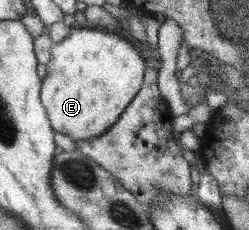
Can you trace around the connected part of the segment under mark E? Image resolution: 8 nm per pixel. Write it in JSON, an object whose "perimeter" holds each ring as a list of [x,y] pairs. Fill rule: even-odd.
{"perimeter":[[[88,24],[71,27],[68,36],[51,48],[50,60],[46,63],[47,74],[42,79],[40,100],[53,132],[66,135],[72,140],[97,138],[107,132],[139,91],[146,69],[141,52],[135,50],[127,39]]]}

